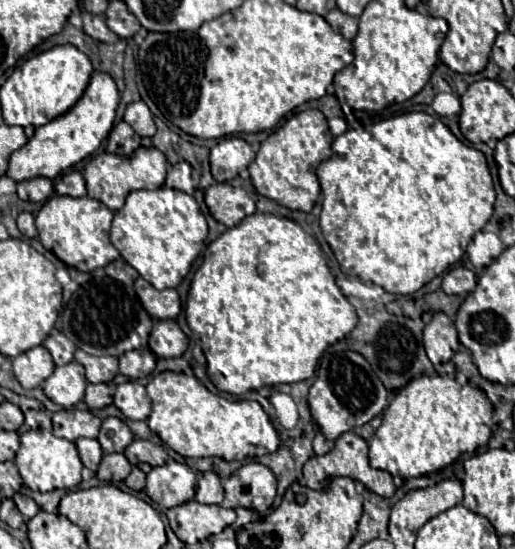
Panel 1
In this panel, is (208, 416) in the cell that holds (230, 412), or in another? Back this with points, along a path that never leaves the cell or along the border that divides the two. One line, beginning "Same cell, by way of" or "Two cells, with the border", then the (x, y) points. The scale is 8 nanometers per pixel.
Same cell, by way of (228, 424)

